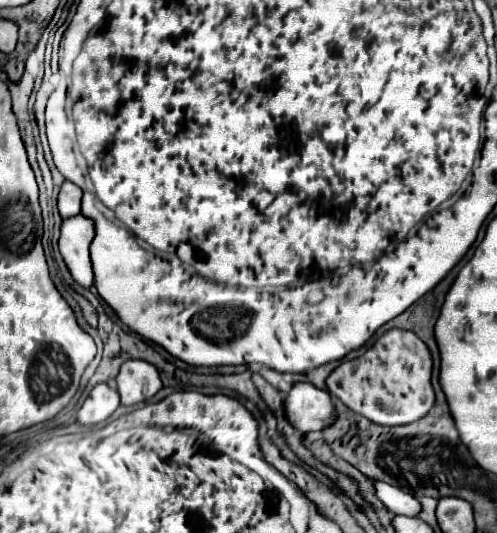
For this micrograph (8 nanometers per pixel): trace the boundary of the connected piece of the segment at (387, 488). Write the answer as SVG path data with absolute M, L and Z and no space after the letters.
M373 481L375 489L377 489L377 497L383 501L383 505L393 513L393 515L407 515L407 517L415 517L419 515L419 499L405 493L399 487L391 487L389 483L381 483L381 481Z

